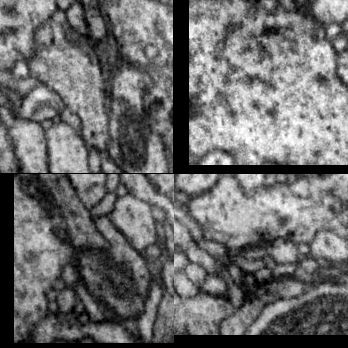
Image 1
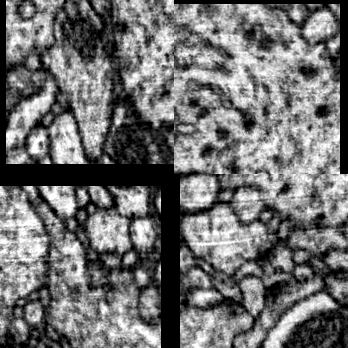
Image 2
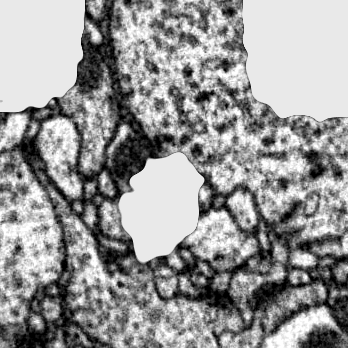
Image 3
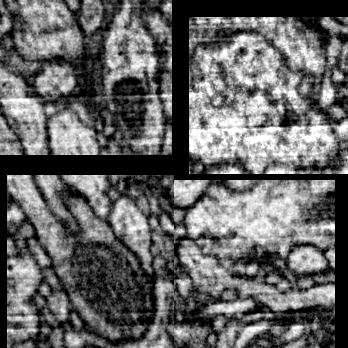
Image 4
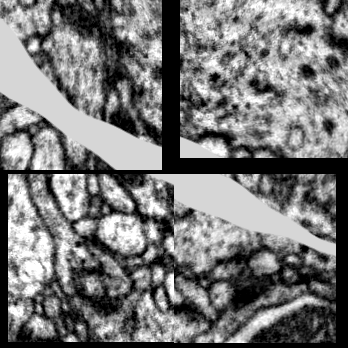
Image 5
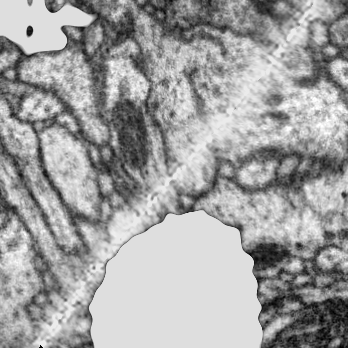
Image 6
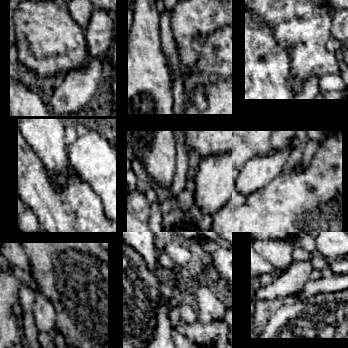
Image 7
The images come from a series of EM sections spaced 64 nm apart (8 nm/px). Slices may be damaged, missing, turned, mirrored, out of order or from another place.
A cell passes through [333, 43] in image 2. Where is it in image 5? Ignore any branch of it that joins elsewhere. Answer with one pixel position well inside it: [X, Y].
[333, 0]

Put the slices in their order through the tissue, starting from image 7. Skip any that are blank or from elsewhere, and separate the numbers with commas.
7, 4, 6, 1, 5, 2, 3

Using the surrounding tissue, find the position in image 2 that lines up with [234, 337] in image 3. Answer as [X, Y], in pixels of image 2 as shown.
[246, 338]

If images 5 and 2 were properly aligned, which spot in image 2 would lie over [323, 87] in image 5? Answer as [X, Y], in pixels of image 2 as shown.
[300, 133]

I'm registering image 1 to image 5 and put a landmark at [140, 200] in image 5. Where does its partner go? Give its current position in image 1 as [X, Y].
[150, 184]

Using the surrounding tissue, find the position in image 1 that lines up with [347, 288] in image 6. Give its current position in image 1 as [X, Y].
[337, 275]

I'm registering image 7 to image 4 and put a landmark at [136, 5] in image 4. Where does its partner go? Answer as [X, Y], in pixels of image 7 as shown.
[149, 21]

